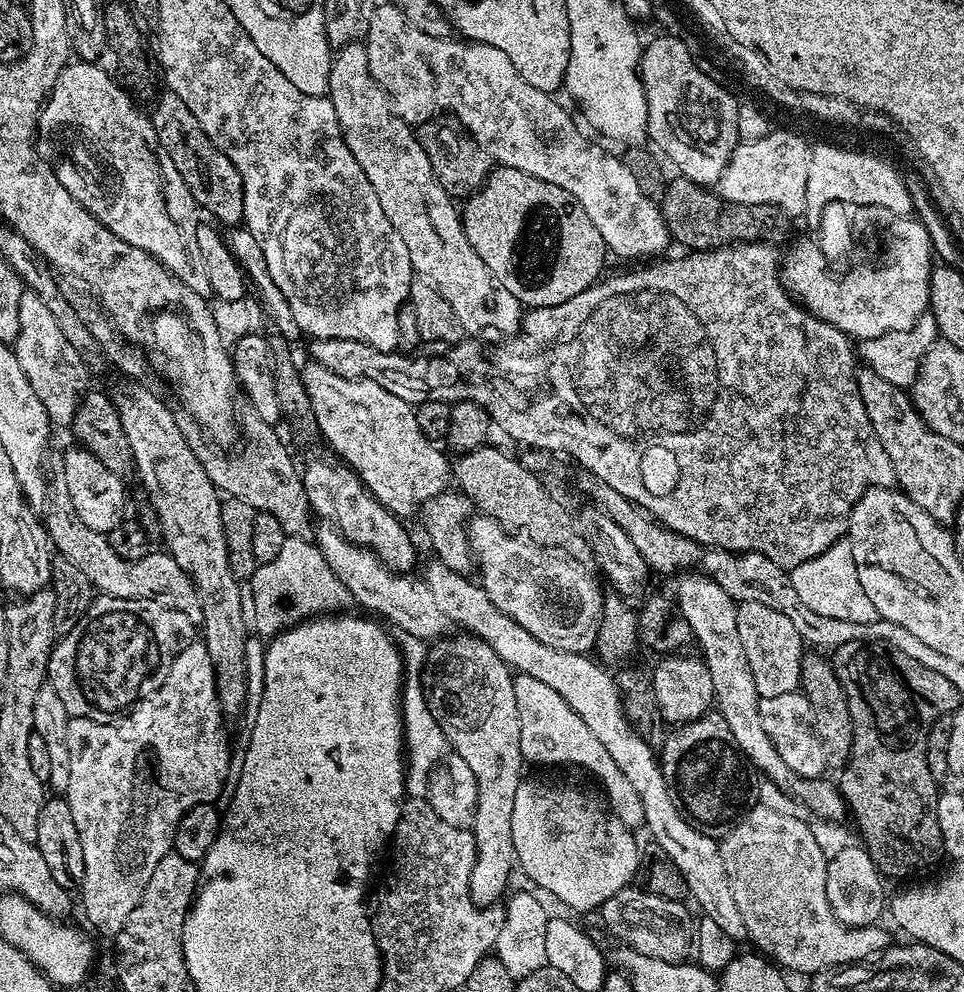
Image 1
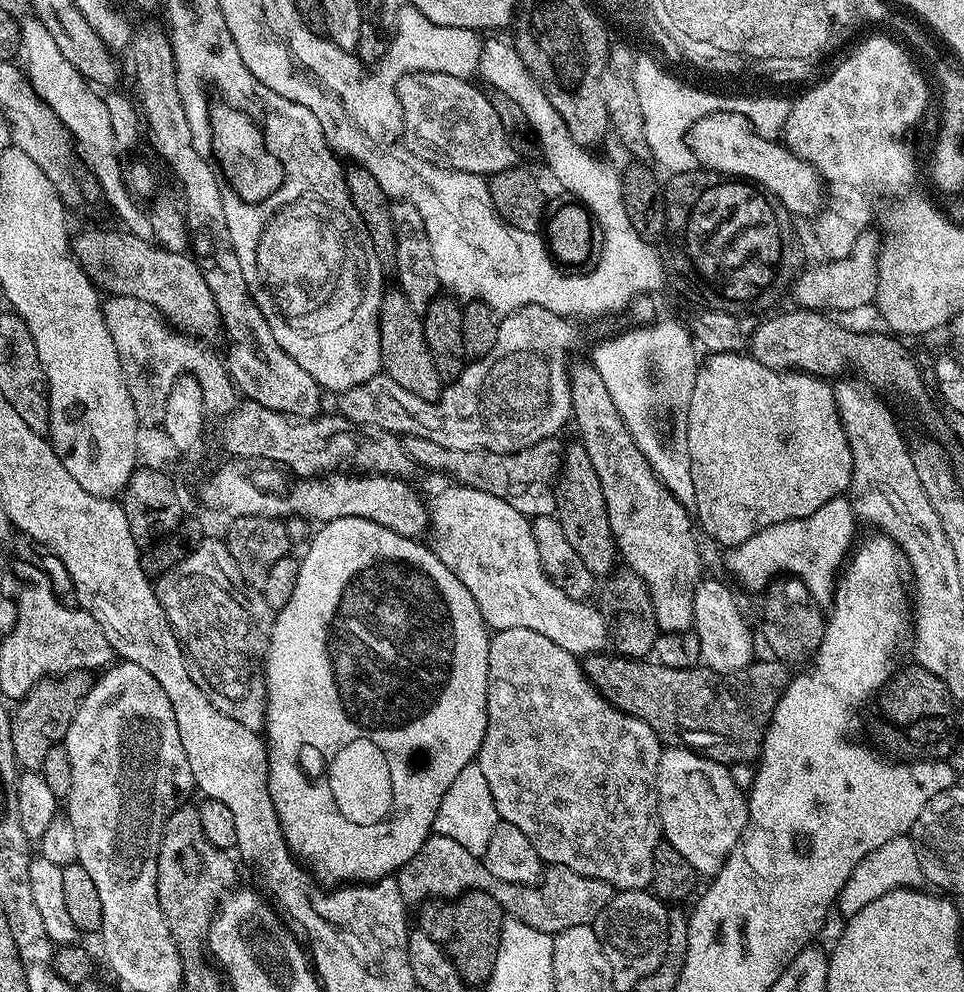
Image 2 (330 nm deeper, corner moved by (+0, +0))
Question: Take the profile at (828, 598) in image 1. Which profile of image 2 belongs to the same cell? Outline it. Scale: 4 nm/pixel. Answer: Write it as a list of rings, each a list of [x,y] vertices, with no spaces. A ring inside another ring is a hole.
[[[836,496],[826,502],[826,506],[818,506],[818,510],[806,518],[778,522],[754,534],[754,538],[746,538],[746,542],[727,553],[728,568],[742,587],[760,593],[773,583],[774,578],[787,574],[802,581],[817,604],[828,606],[836,591],[838,573],[853,547],[852,530],[855,526],[858,524],[854,519],[851,499]]]

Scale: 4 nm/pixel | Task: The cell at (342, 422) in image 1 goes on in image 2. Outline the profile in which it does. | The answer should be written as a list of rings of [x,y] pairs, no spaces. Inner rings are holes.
[[[452,486],[445,492],[437,494],[430,500],[430,547],[442,563],[470,590],[474,602],[478,602],[478,610],[482,614],[489,629],[501,632],[525,628],[538,630],[550,638],[550,642],[558,642],[562,650],[572,653],[577,658],[589,654],[600,654],[609,643],[607,623],[600,613],[599,607],[591,603],[570,598],[557,586],[543,570],[539,560],[536,538],[532,533],[533,521],[524,516],[510,502],[502,498],[494,498],[494,494],[486,494],[486,490]]]

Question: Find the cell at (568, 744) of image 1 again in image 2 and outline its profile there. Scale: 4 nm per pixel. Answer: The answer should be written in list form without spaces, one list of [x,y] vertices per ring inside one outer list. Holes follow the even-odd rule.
[[[515,628],[496,632],[488,641],[488,693],[486,694],[488,717],[486,718],[486,734],[482,738],[478,763],[482,766],[482,775],[490,786],[490,794],[494,794],[494,806],[498,810],[501,821],[510,826],[518,826],[526,838],[538,850],[540,859],[548,866],[566,866],[578,874],[586,874],[586,878],[598,878],[606,882],[613,890],[621,892],[638,892],[647,889],[652,883],[654,870],[654,850],[662,842],[660,831],[660,811],[658,810],[658,794],[656,793],[656,771],[662,751],[661,737],[645,720],[632,716],[629,712],[614,707],[598,689],[590,683],[581,661],[572,653],[562,650],[558,642],[550,642],[538,630]]]

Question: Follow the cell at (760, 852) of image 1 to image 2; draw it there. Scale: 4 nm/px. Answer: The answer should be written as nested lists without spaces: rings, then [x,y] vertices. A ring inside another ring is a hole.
[[[683,746],[665,747],[656,771],[656,793],[663,839],[701,877],[717,876],[748,825],[748,802],[725,765]]]

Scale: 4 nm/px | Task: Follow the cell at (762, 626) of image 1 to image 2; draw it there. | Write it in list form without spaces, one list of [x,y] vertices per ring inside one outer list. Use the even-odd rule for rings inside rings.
[[[701,579],[694,590],[692,628],[698,638],[703,667],[715,672],[737,672],[753,663],[752,632],[732,597],[732,592],[720,580]]]

